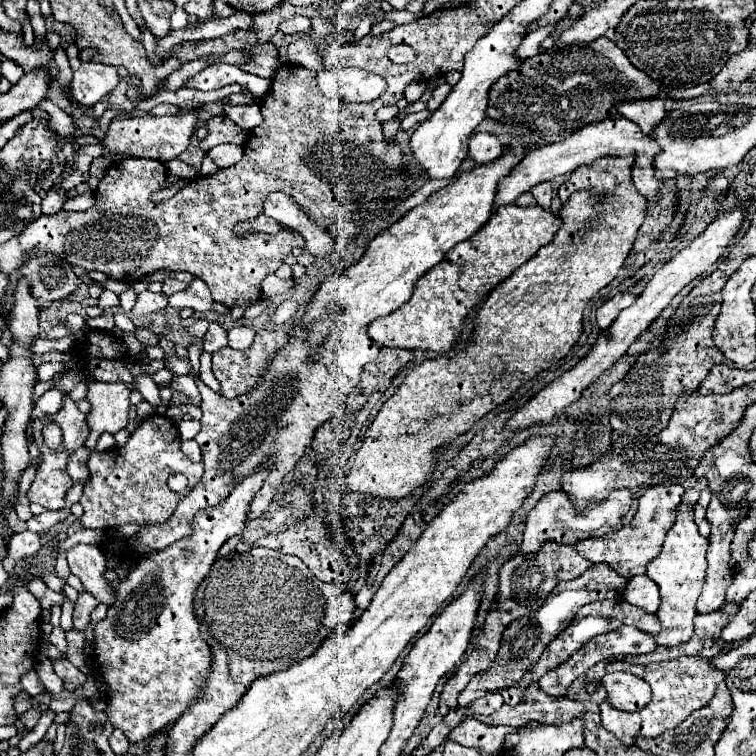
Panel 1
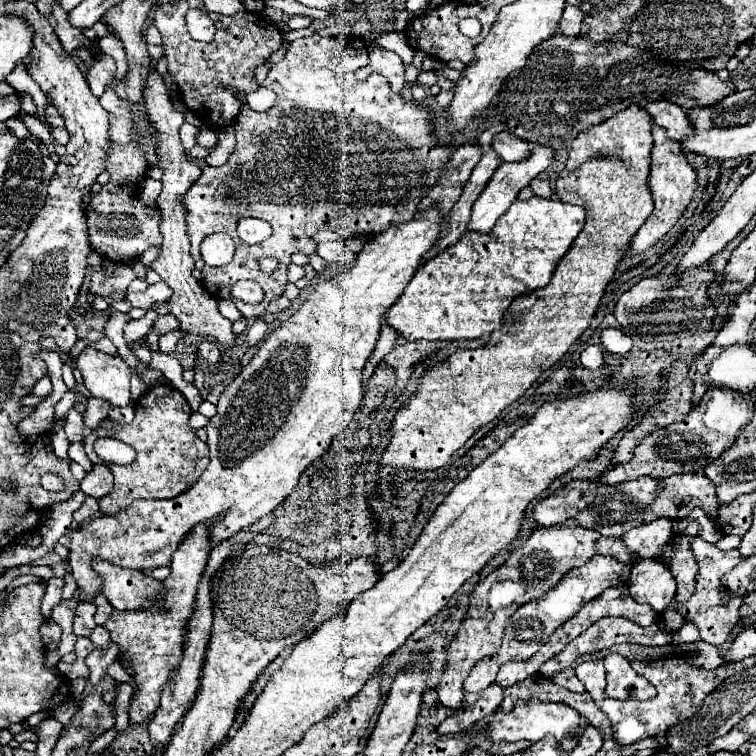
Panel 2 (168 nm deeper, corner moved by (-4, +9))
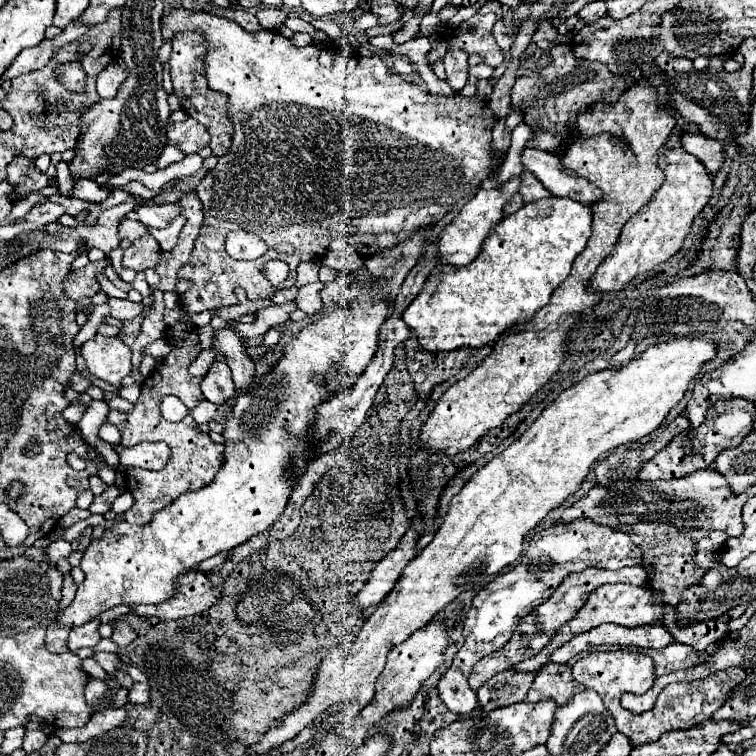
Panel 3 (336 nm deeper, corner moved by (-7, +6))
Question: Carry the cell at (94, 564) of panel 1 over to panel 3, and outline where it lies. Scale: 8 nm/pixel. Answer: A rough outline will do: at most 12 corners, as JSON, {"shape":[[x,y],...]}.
{"shape":[[186,573],[176,597],[160,607],[132,607],[160,621],[192,617],[220,597],[210,573]]}

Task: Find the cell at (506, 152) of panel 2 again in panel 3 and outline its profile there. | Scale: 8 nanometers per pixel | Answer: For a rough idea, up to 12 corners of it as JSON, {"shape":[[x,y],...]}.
{"shape":[[522,149],[522,165],[552,195],[592,205],[596,185],[548,151]]}

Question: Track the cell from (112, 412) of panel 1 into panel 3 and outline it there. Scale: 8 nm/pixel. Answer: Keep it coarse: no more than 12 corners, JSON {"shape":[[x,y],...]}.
{"shape":[[118,337],[82,345],[94,377],[114,387],[132,371],[132,351]]}

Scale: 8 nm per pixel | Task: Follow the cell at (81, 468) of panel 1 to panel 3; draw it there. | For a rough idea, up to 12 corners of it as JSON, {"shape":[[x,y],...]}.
{"shape":[[110,485],[94,495],[92,513],[104,515],[112,509],[114,499],[122,495],[120,487]]}

